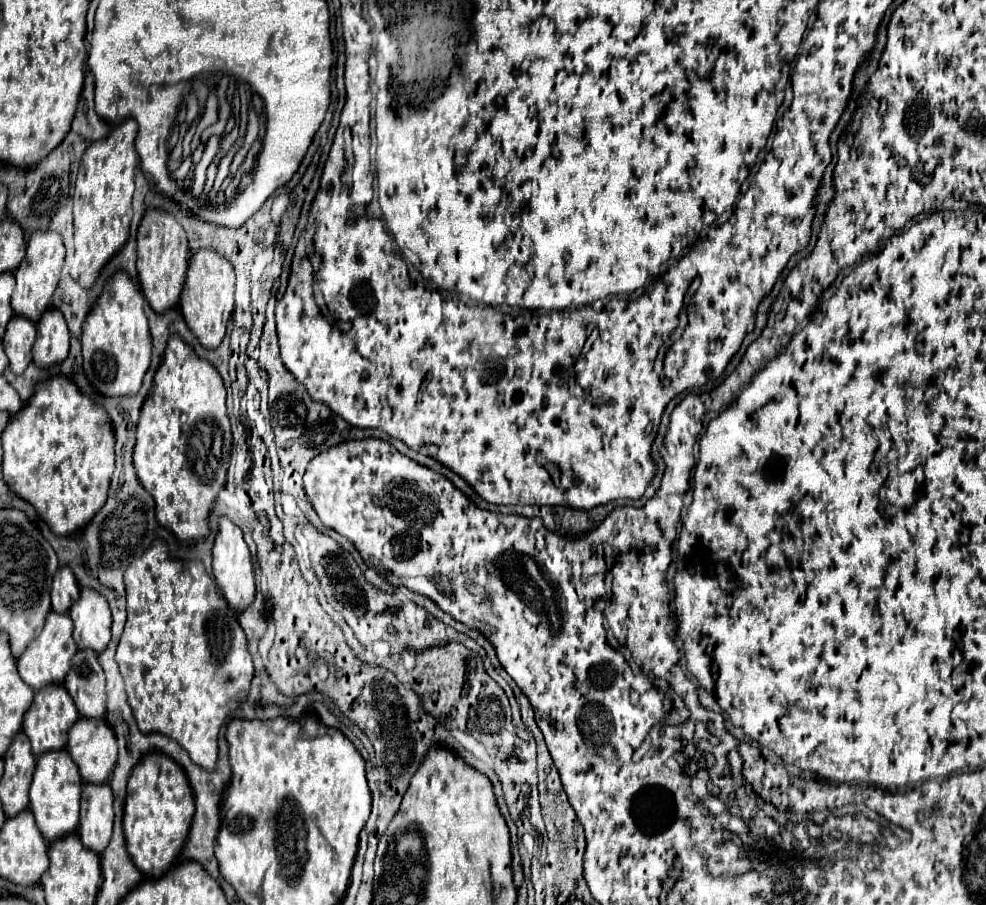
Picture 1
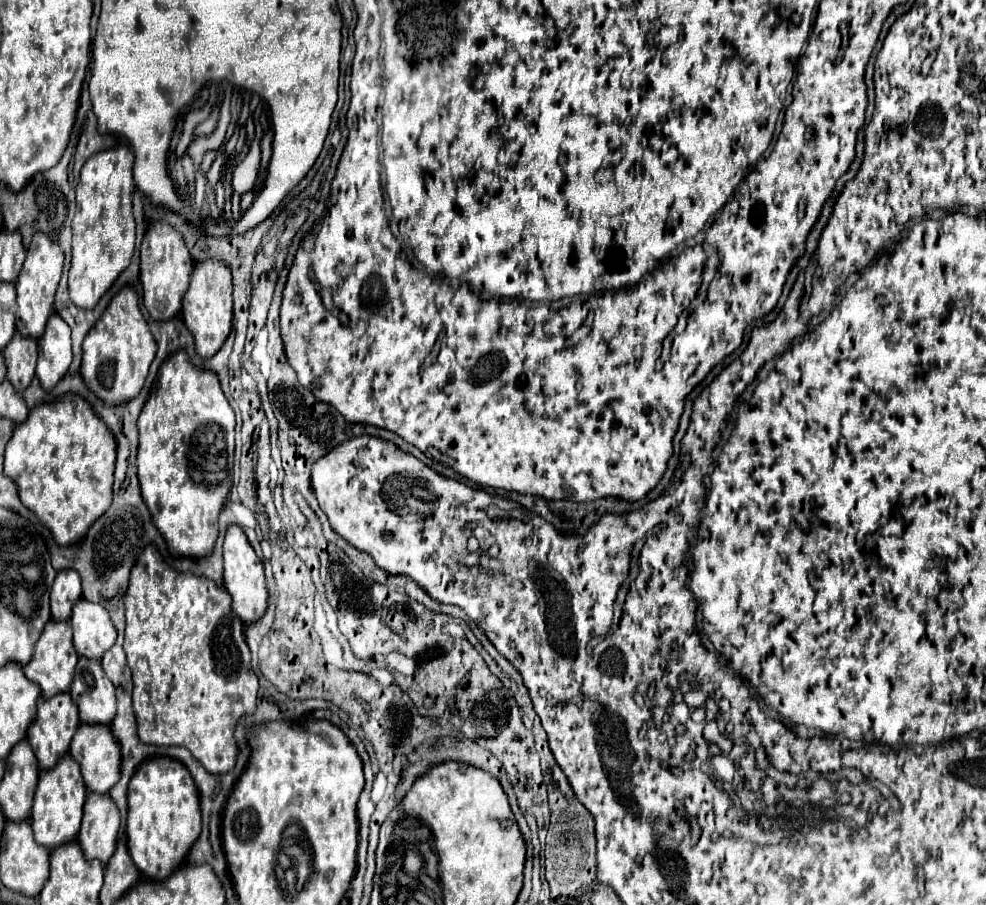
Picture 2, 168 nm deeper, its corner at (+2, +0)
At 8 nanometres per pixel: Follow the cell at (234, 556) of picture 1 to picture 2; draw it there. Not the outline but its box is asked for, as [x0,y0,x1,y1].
[224,526,268,624]

